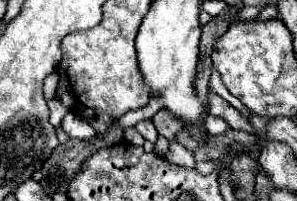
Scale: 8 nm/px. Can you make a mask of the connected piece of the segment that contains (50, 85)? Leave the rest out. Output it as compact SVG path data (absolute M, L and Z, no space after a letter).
M53 72L53 74L49 74L49 76L45 78L43 83L43 93L47 101L55 98L59 80L60 77L57 72Z

